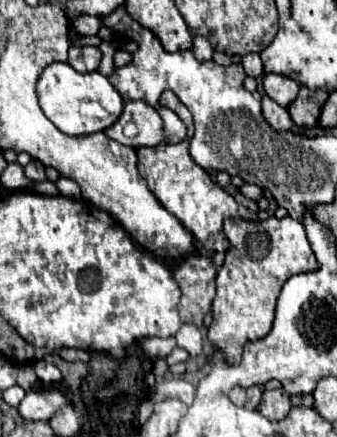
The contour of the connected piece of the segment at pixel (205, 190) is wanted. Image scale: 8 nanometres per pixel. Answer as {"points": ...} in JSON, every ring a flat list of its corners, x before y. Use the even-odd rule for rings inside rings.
{"points":[[164,91,160,95,160,103,168,105,168,109,172,109,178,117,182,117,182,121,188,127,188,137,184,141,180,141,178,145,168,145,168,143,160,143,156,147,138,147,138,171,140,175,146,179,150,191,160,199,160,203,164,205,166,211,170,211,172,215,176,215,188,231,194,233,194,237,198,239,198,243,208,251,208,253,216,253,216,251,226,251,230,247,224,231,222,231,222,221,226,217,242,217,248,219,250,211,242,205,238,205,234,201,234,197,230,193,226,193,222,187,218,187,210,175,192,161,190,153,188,153,188,145,194,133,194,125,192,125,192,115,186,109,186,105,172,93,172,91]]}

